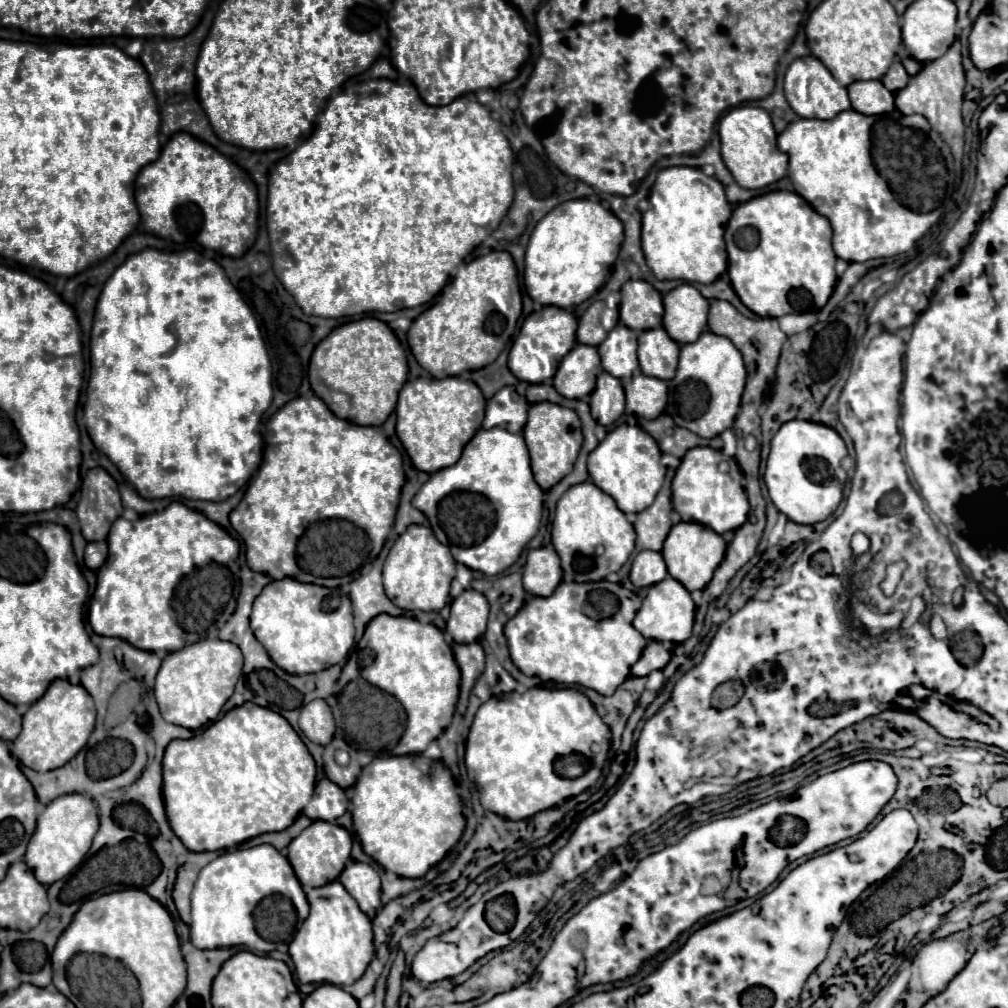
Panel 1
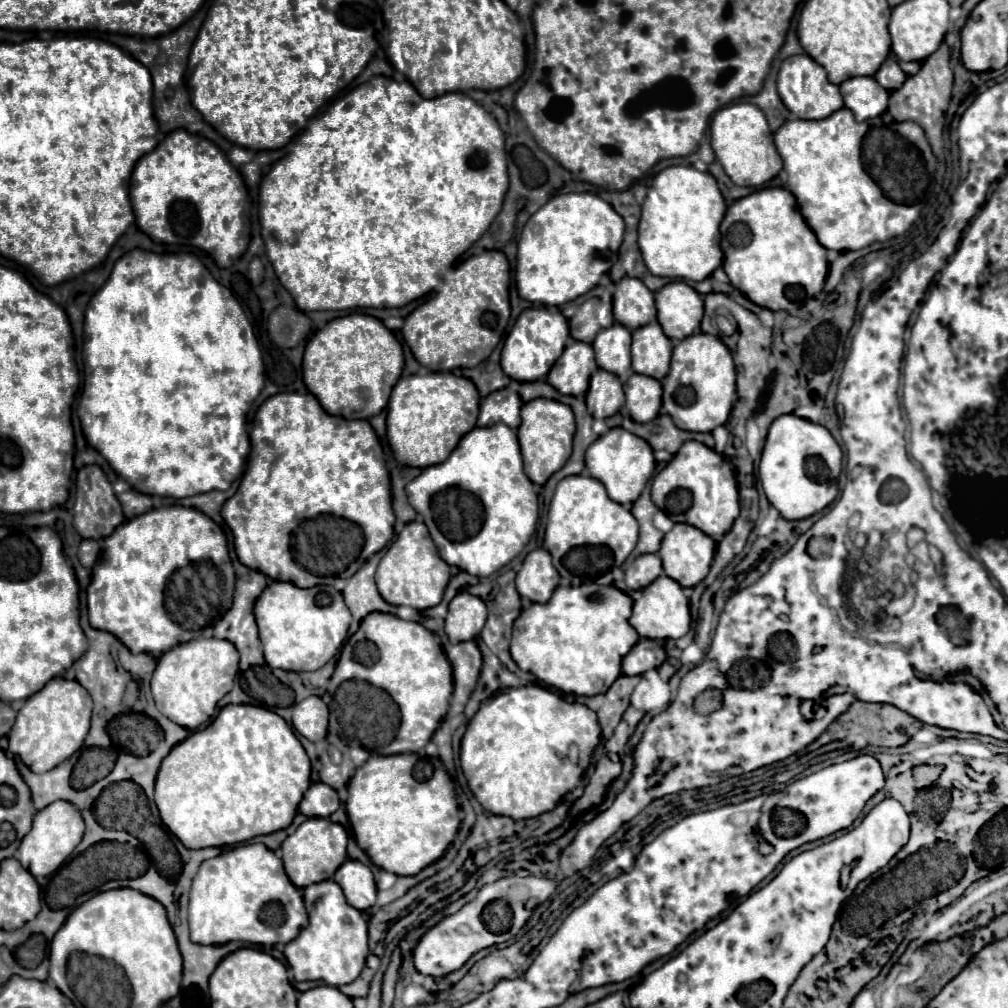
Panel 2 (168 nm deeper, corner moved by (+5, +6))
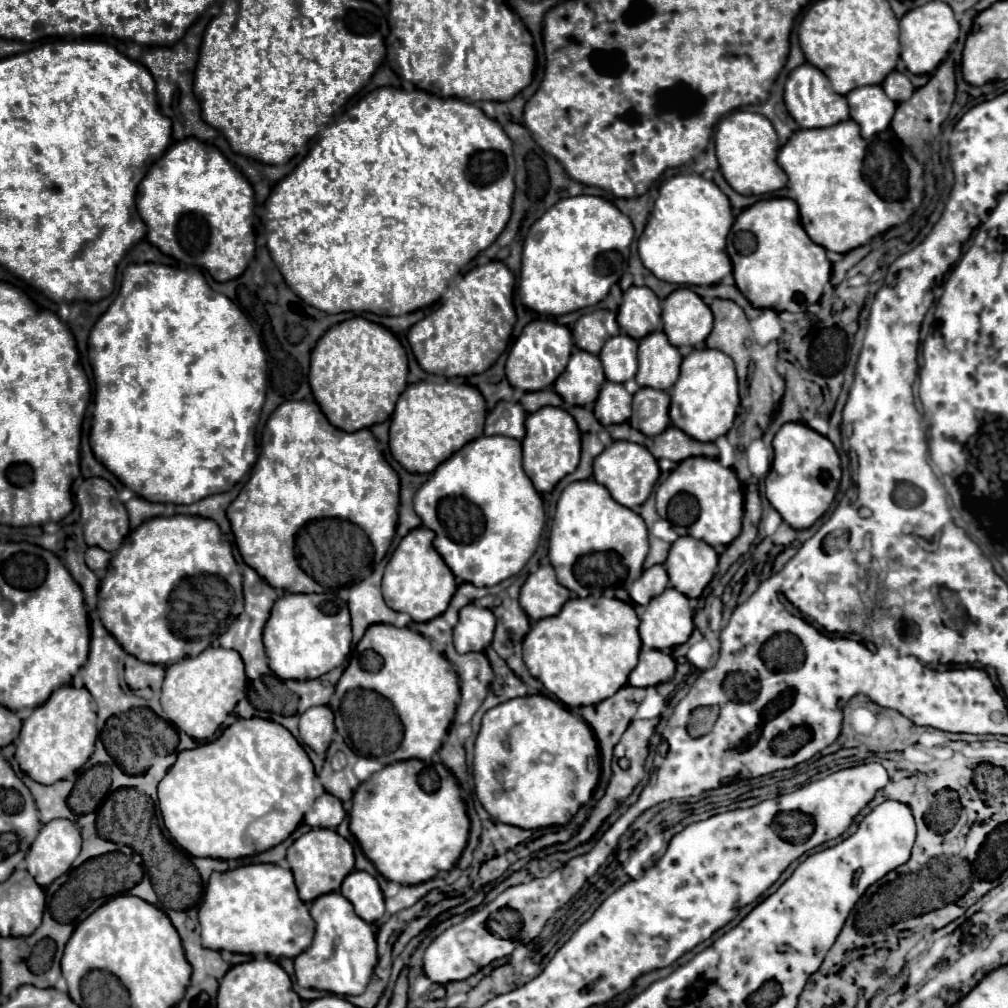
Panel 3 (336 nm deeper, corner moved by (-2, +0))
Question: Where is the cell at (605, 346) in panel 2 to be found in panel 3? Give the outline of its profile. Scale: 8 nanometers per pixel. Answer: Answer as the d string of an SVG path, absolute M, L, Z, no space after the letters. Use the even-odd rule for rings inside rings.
M618 334L610 338L602 352L598 354L604 366L604 374L610 382L626 382L634 378L638 362L636 362L638 342L626 334Z

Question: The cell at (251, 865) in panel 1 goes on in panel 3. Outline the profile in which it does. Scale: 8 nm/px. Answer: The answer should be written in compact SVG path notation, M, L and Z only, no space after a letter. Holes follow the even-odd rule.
M246 864L226 872L214 872L206 886L202 904L198 904L198 922L202 928L202 946L210 950L228 950L240 954L266 954L272 958L296 958L314 938L314 920L300 900L292 872L278 864Z

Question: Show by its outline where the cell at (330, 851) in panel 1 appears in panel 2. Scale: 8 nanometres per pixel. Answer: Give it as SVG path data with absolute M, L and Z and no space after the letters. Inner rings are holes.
M327 818L305 820L287 840L281 844L283 864L289 880L297 888L307 888L309 884L333 878L335 870L347 860L347 832L341 824L333 824Z

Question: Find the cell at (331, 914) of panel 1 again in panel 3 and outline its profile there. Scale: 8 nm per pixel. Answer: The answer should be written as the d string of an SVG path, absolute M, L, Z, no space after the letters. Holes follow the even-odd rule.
M340 892L318 896L310 906L310 916L316 922L316 934L312 946L294 958L298 984L340 996L362 994L378 962L376 928L358 918Z

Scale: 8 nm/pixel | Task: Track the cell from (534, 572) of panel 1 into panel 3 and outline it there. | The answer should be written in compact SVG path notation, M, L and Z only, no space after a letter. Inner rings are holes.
M550 564L540 566L530 574L520 590L520 606L532 622L558 614L568 598L570 592L556 580L556 572Z

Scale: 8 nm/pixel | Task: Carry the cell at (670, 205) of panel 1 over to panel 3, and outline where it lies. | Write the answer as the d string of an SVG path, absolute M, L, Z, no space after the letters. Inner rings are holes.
M678 174L660 188L658 210L654 204L650 220L638 240L640 258L658 280L692 286L718 284L732 272L726 254L726 236L732 222L730 202L712 180L700 174Z

